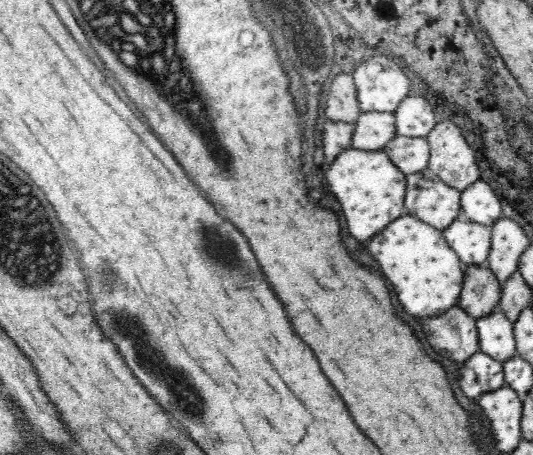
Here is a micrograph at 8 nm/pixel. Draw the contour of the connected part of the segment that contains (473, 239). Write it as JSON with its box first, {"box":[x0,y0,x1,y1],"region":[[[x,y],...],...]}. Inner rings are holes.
{"box":[442,217,491,267],"region":[[[460,217],[442,230],[442,234],[464,267],[486,266],[491,245],[491,227]]]}

